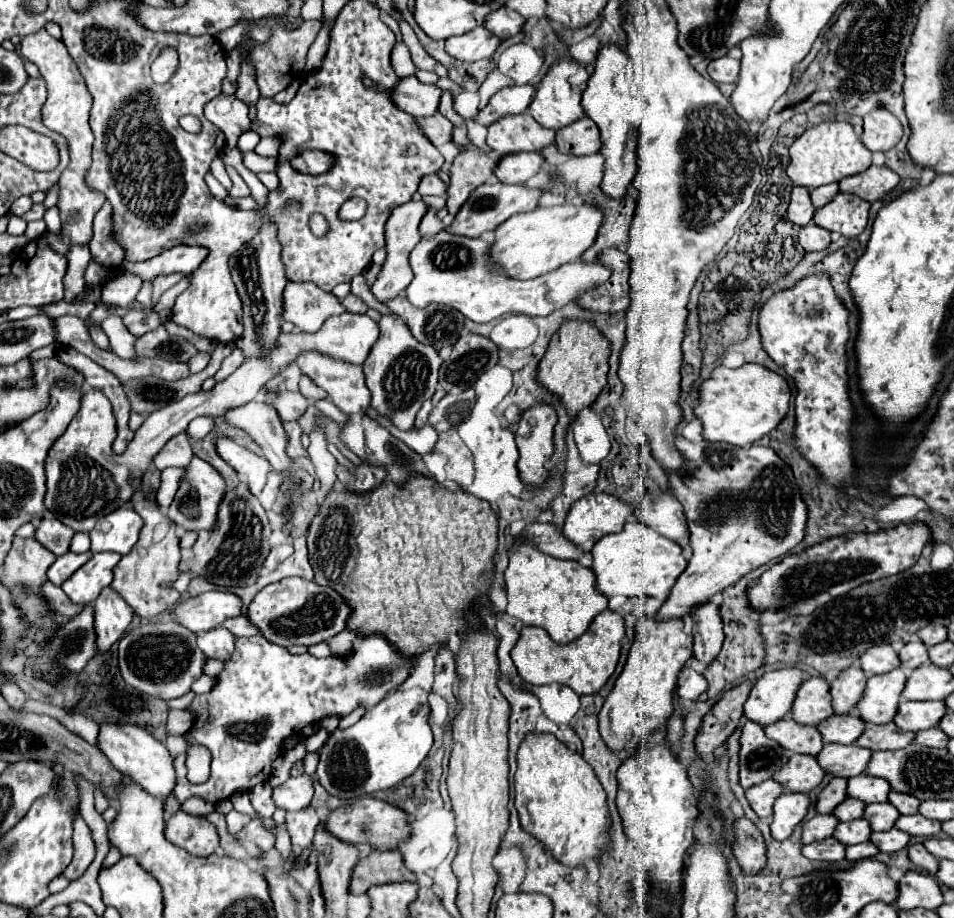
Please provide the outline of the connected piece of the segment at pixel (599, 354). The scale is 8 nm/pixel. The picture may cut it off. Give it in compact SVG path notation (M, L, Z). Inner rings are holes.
M565 321L565 325L553 335L547 353L537 367L537 383L549 393L557 395L573 421L585 407L593 405L607 383L609 371L609 341L591 323Z

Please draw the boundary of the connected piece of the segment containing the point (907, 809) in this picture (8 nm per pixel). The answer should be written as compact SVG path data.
M891 791L889 793L889 799L887 799L901 815L913 815L917 813L919 809L919 801L911 795L905 795L905 793L897 793L897 791Z

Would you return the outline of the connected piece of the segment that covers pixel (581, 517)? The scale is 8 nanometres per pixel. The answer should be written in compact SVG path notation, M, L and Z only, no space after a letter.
M589 493L571 505L561 533L575 545L595 543L603 535L621 531L629 515L633 515L629 503L607 493Z

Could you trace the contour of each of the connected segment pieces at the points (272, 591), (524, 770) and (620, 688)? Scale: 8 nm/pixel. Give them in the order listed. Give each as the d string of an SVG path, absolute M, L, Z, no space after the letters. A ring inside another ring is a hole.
M287 577L277 583L267 585L257 593L253 603L249 605L249 619L261 629L265 639L271 643L289 647L289 645L315 645L335 637L347 627L349 619L347 601L333 589L321 587L315 581L307 581L301 577Z
M531 733L519 745L517 771L515 771L515 809L521 819L521 827L543 841L545 849L565 865L585 865L585 859L593 859L599 851L605 853L609 847L609 813L605 805L605 791L597 781L591 765L573 749L557 741L551 733Z
M643 615L635 627L635 641L629 651L629 659L599 713L599 731L605 743L623 759L639 751L639 741L645 731L665 727L673 713L671 699L677 675L693 657L693 637L685 633L683 627L685 623L679 617L657 621L653 615Z

